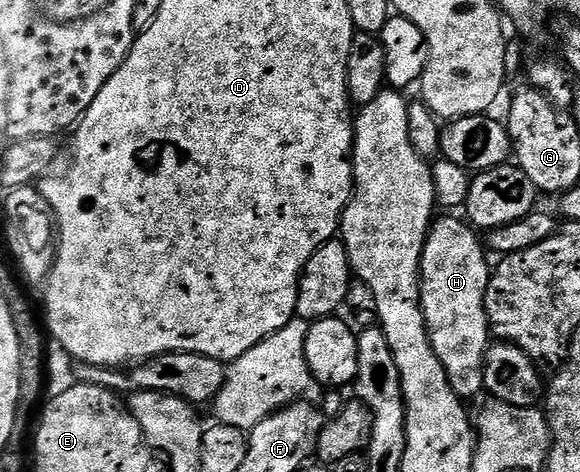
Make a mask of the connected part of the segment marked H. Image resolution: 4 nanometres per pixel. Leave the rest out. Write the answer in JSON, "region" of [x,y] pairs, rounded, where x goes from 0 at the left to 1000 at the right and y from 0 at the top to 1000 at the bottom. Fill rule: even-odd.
{"region":[[[753,462],[738,487],[724,555],[724,653],[741,731],[748,731],[755,765],[762,765],[762,782],[769,782],[783,833],[812,850],[834,828],[834,761],[845,733],[845,686],[838,663],[845,557],[841,566],[841,549],[834,542],[838,523],[826,506],[829,500],[798,462],[793,464]]]}

